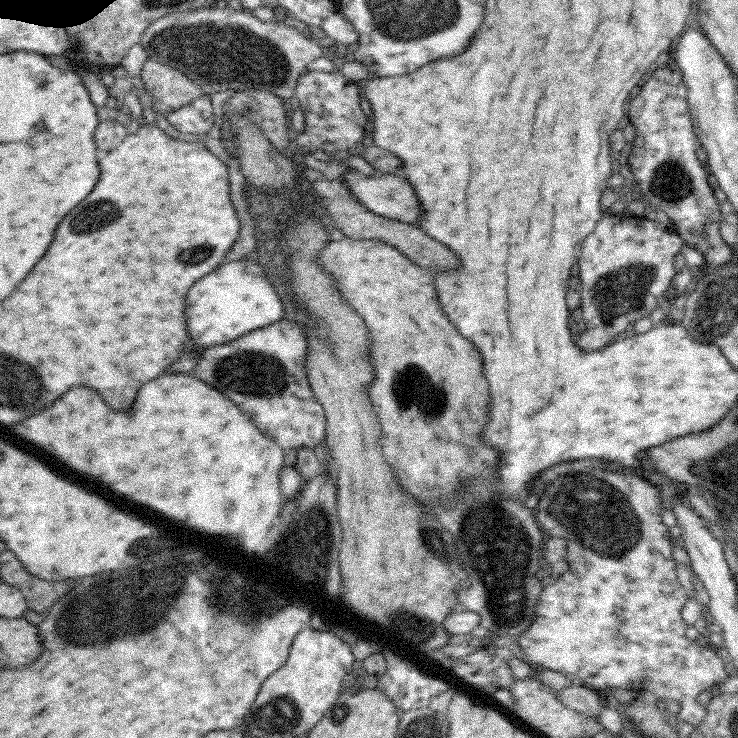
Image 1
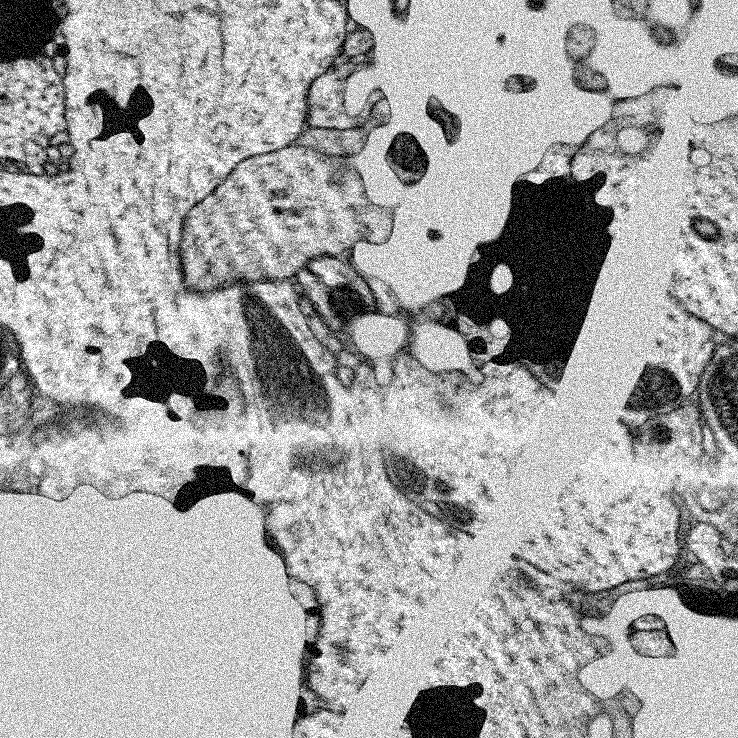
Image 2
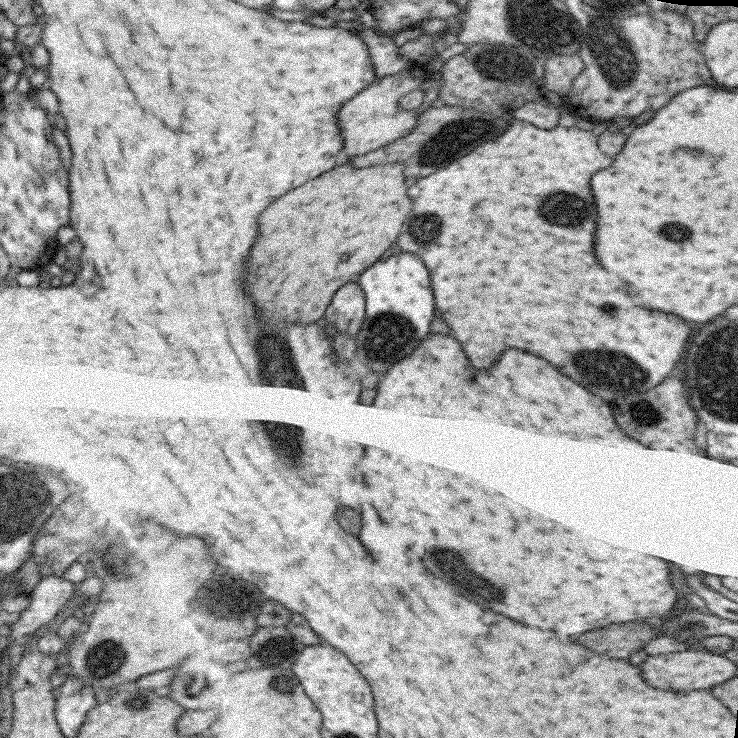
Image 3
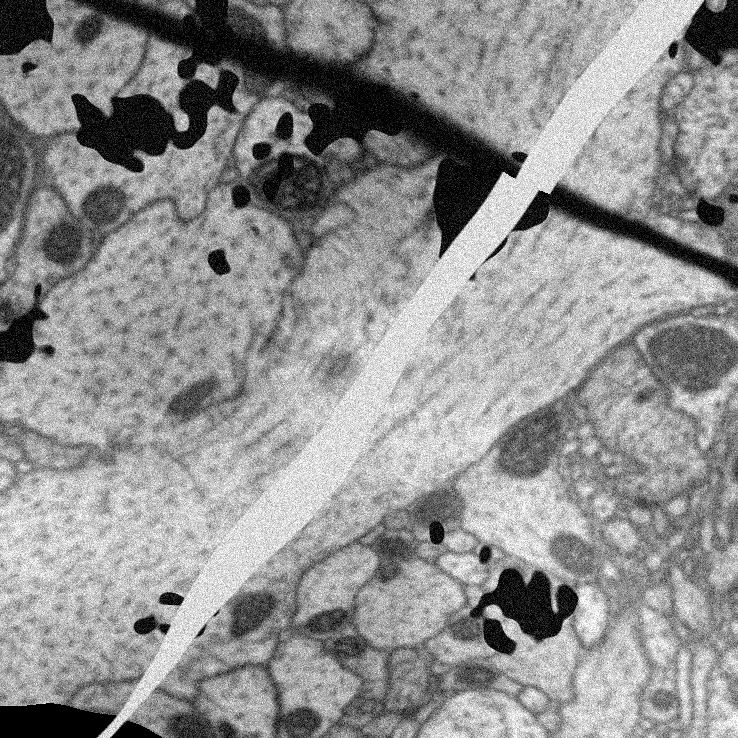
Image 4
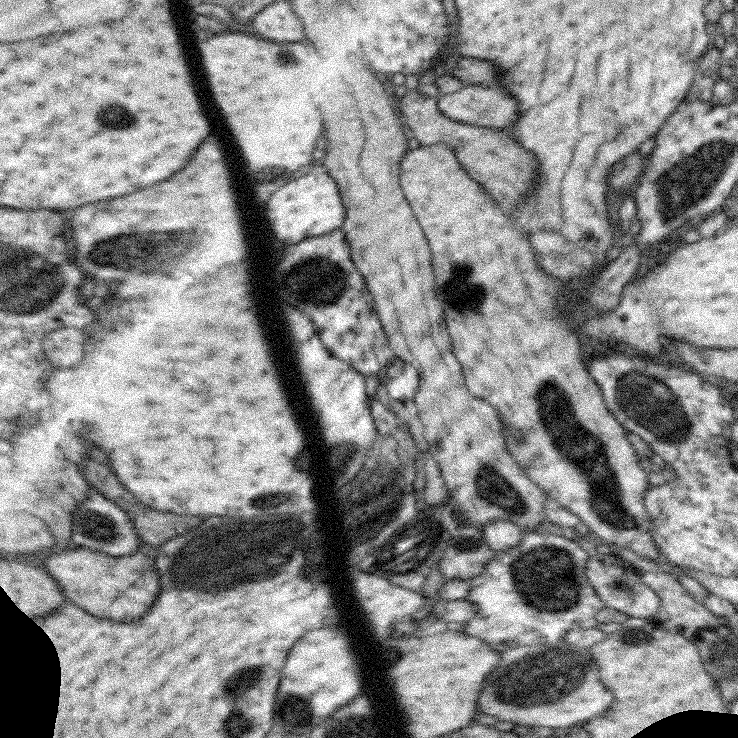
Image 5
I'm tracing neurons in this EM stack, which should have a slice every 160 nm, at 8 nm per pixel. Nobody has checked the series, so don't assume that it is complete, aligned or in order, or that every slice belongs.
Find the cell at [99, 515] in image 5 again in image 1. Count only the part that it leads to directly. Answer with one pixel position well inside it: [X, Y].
[6, 600]

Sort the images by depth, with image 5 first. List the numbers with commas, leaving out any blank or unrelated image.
5, 1, 2, 3, 4

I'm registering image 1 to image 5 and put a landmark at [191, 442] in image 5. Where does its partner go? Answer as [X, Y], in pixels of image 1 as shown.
[76, 505]

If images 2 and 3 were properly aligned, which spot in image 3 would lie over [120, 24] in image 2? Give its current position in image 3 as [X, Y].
[97, 68]

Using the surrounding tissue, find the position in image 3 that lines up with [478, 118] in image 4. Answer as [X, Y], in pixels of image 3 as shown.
[244, 174]

